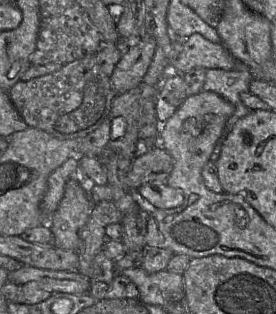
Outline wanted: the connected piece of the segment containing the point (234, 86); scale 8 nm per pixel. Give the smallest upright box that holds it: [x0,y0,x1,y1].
[203,65,254,120]

